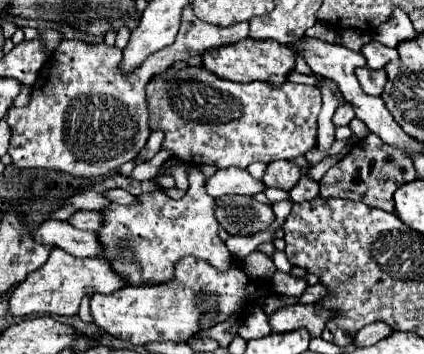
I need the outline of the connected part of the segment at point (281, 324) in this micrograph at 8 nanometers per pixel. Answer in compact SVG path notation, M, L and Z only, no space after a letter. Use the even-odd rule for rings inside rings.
M293 304L289 308L279 308L273 316L267 316L271 332L293 332L299 328L307 328L311 336L321 336L325 322L331 318L327 308L319 308L313 304Z

